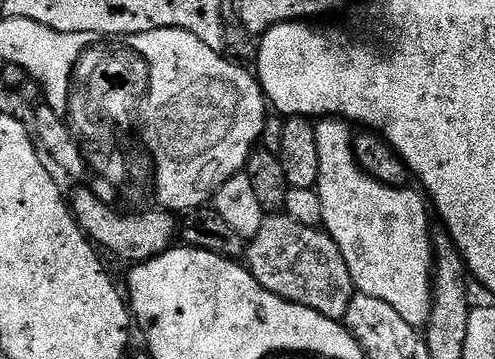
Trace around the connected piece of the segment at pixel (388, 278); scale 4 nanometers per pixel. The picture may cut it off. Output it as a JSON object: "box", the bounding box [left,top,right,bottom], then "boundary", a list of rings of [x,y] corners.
{"box":[315,118,435,329],"boundary":[[[321,118],[316,121],[319,178],[315,190],[323,202],[323,227],[339,246],[347,262],[347,270],[351,270],[354,289],[360,295],[379,298],[387,302],[387,306],[395,306],[395,311],[399,314],[399,318],[403,318],[403,322],[407,322],[412,328],[424,329],[433,310],[435,271],[433,237],[431,227],[429,228],[430,209],[427,207],[426,197],[420,191],[413,192],[412,187],[392,188],[368,176],[357,164],[353,153],[354,135],[354,129],[340,118]]]}

